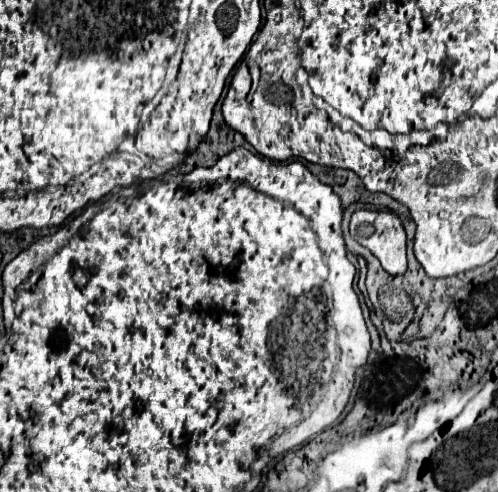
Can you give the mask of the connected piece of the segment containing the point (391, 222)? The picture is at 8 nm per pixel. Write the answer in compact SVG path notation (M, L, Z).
M356 210L350 220L350 234L382 262L388 274L396 276L408 270L406 230L394 212Z

